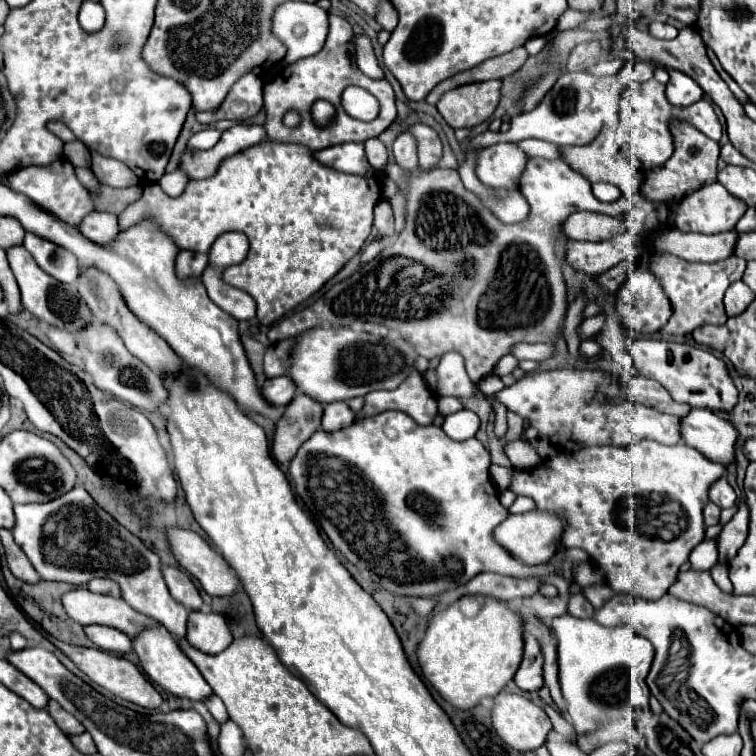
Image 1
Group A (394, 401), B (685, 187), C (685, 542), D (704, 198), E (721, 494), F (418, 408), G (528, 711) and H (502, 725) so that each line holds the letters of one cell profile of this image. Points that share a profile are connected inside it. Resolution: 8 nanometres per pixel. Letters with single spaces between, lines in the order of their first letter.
A F
B
C
D
E
G H

